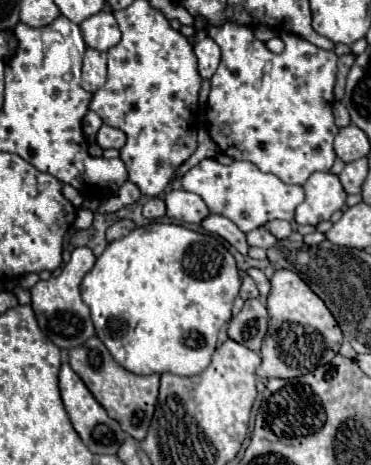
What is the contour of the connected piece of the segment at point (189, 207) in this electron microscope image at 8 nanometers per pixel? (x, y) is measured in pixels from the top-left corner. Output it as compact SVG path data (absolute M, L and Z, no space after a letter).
M183 189L169 191L165 195L165 205L167 205L167 217L185 223L199 223L209 215L209 209L203 205L203 199L199 195Z

